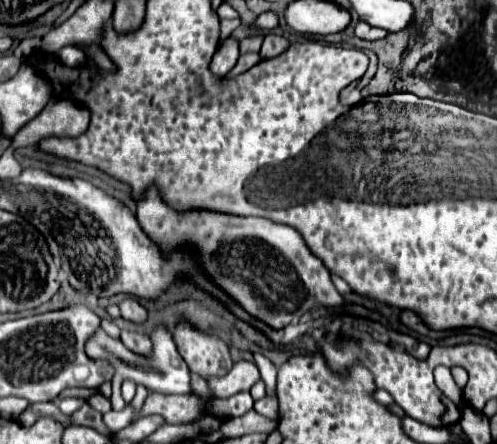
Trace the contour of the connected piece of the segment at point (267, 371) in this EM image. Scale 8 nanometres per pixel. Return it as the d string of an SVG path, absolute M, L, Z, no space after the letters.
M254 352L253 357L259 369L261 378L266 384L266 394L273 394L276 390L277 369L273 363L261 352Z

